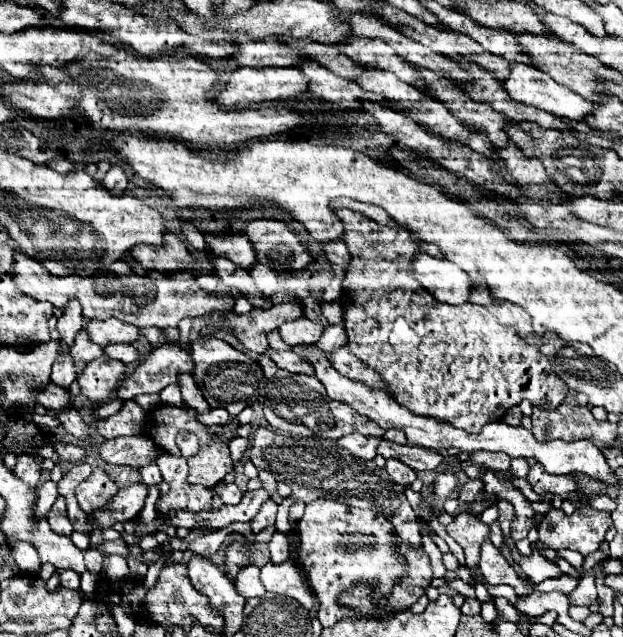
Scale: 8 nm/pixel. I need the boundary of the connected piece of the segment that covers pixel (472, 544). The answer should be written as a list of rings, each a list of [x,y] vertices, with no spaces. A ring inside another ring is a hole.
[[[460,514],[448,524],[446,532],[462,546],[462,550],[466,554],[466,566],[477,568],[480,561],[481,545],[484,538],[490,536],[490,528],[484,522],[480,522],[476,516]]]

